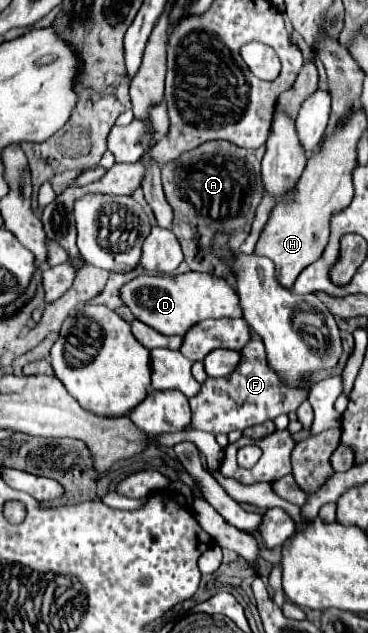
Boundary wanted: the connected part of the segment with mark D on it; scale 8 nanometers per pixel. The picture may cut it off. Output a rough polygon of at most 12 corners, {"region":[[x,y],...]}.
{"region":[[140,275],[120,295],[168,337],[242,317],[224,277]]}

